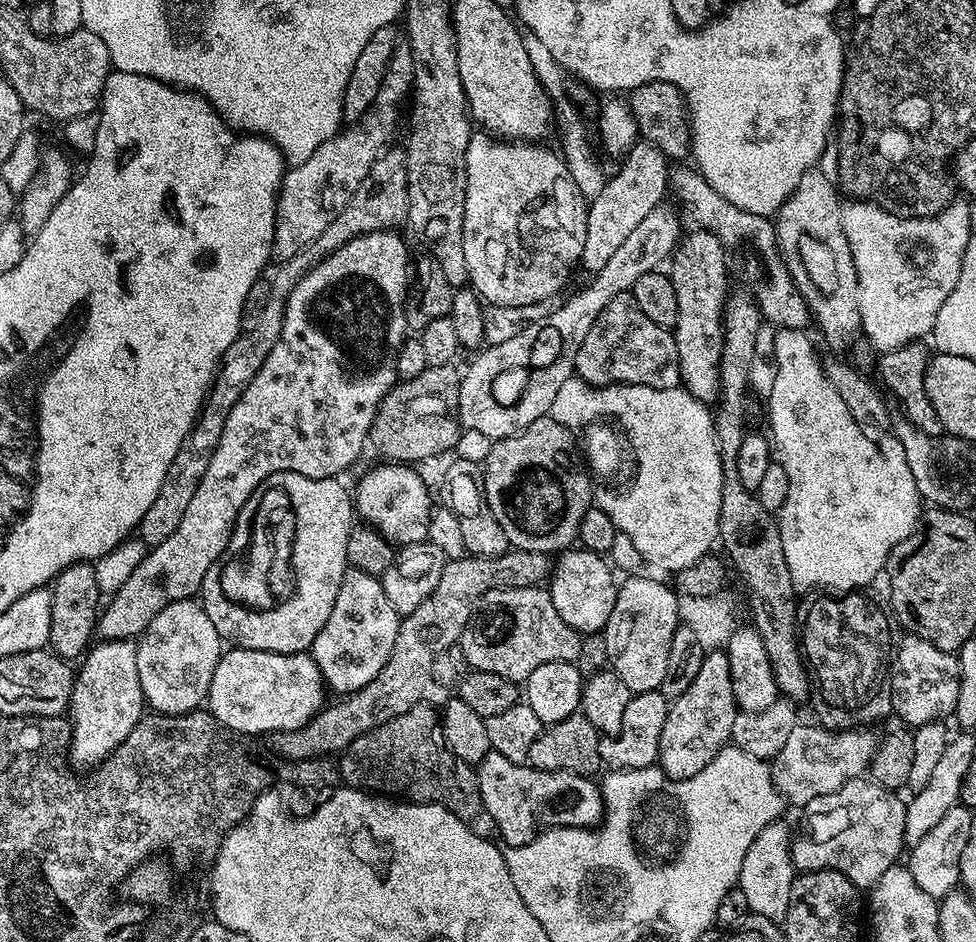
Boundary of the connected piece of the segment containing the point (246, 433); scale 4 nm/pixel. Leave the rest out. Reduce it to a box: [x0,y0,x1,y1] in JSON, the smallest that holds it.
[96,230,410,641]

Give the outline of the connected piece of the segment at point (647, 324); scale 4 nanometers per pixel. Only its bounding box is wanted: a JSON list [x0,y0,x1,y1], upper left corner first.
[575,298,681,388]

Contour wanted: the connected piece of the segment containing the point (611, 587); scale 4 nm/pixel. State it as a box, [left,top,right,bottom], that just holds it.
[550,551,618,634]

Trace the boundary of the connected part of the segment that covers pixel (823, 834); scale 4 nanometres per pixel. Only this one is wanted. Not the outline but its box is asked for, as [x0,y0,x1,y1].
[791,778,907,890]

